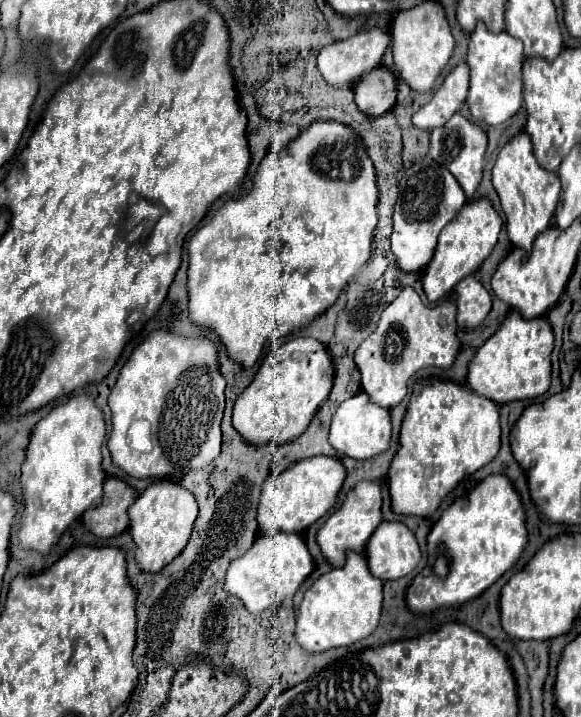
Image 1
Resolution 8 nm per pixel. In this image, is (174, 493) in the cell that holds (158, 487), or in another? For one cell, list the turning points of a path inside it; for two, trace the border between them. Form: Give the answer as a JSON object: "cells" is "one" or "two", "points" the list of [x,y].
{"cells":"one","points":[[167,487]]}

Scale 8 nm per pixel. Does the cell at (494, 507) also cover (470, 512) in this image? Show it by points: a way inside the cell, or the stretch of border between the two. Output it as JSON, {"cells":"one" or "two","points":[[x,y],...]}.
{"cells":"one","points":[[494,503],[484,512]]}

